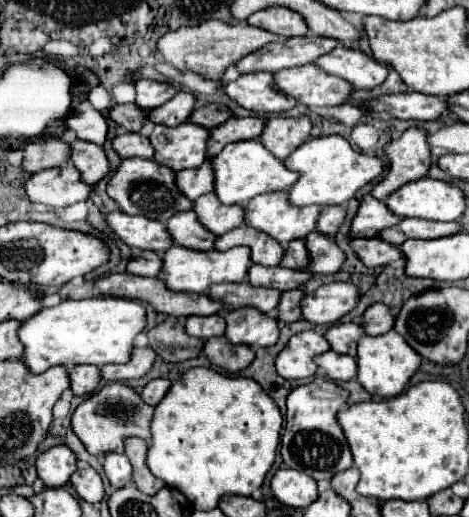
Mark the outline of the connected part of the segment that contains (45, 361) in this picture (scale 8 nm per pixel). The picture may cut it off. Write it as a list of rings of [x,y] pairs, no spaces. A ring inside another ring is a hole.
[[[96,297],[72,301],[66,299],[56,307],[48,307],[32,315],[18,329],[18,339],[24,345],[22,361],[30,373],[44,373],[54,365],[108,365],[126,363],[130,359],[134,337],[146,327],[146,311],[142,303],[120,297]]]

